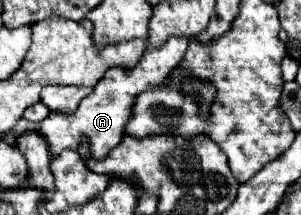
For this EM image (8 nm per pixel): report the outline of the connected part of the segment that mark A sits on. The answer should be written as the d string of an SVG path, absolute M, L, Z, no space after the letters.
M175 37L169 39L161 47L149 47L135 67L131 67L131 69L111 67L111 71L105 73L105 77L97 83L97 87L91 91L91 95L79 103L77 111L73 111L69 115L49 113L47 119L41 121L41 127L37 131L49 147L49 155L55 159L63 149L77 151L81 147L81 143L87 143L91 159L93 161L103 159L115 145L121 143L123 129L131 117L133 99L141 91L149 89L151 85L165 83L165 79L169 79L169 73L181 63L185 49L187 49L187 39L175 39Z

